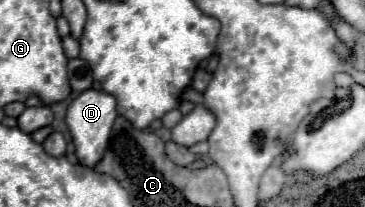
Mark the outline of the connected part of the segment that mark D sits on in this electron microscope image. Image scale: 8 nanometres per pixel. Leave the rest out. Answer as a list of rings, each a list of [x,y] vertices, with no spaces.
[[[93,88],[81,92],[67,108],[67,126],[69,132],[73,136],[75,142],[75,154],[79,158],[79,162],[87,168],[95,168],[97,162],[103,158],[107,142],[109,142],[109,134],[113,128],[113,122],[117,118],[117,110],[115,110],[115,98],[111,98],[111,94],[105,92],[93,92]]]

